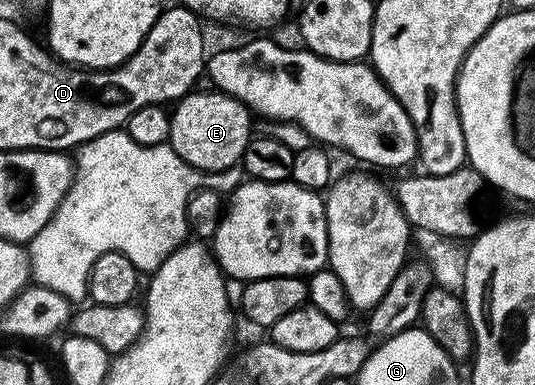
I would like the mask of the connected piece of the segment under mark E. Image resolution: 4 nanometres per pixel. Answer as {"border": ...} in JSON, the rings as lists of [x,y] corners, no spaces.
{"border":[[[190,91],[172,106],[168,144],[188,165],[207,173],[234,168],[240,162],[251,140],[249,117],[251,110],[241,101],[220,91],[197,93]]]}

